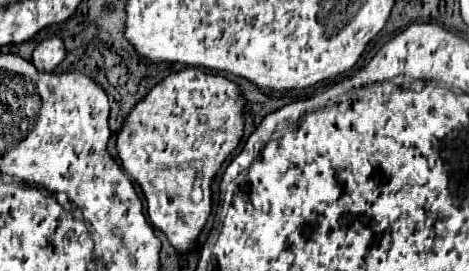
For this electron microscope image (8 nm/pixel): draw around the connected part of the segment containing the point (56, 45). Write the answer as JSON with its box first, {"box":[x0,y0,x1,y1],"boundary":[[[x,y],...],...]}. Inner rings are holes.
{"box":[31,37,65,71],"boundary":[[[49,37],[41,41],[31,57],[37,71],[53,71],[65,59],[65,47],[59,37]]]}

